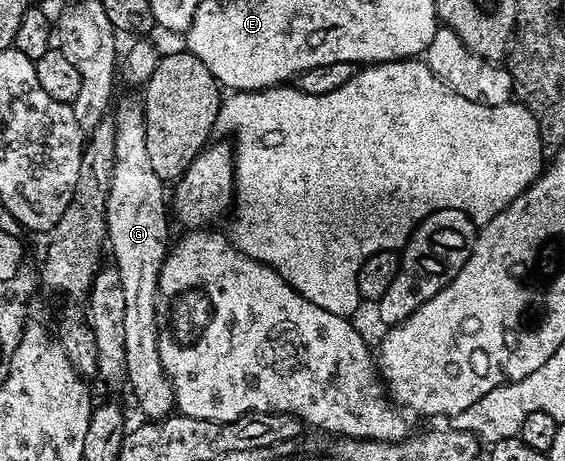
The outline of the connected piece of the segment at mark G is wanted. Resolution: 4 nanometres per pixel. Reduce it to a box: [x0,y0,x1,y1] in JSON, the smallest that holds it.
[107,106,174,421]

